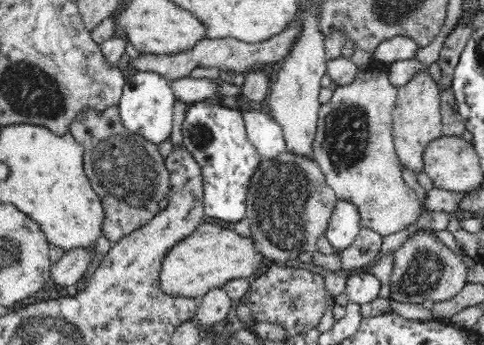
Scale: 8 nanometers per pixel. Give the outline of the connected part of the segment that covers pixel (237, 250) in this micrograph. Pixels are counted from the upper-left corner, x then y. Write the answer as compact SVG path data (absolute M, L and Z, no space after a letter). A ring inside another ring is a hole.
M202 223L184 241L172 246L162 258L158 287L172 297L200 300L206 292L221 287L234 278L250 279L262 268L266 258L257 250L255 241L243 238L232 230Z

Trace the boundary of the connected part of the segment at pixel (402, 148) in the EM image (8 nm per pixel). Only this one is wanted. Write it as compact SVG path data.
M427 70L414 75L414 78L402 84L397 92L397 102L392 112L393 143L400 164L416 174L425 172L423 154L429 142L444 135L441 127L439 92Z

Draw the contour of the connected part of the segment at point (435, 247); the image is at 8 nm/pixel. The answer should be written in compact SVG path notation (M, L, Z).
M418 231L410 234L393 255L393 271L388 282L389 299L392 301L404 304L422 304L424 300L442 302L456 296L467 283L468 267L462 261L462 256L431 232Z

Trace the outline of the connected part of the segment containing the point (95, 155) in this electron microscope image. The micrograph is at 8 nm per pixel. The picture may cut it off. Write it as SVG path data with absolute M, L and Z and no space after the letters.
M84 106L68 130L84 147L84 172L104 207L103 236L115 243L148 224L160 212L158 202L170 190L169 172L158 146L130 132L121 121L118 106L108 106L102 112Z

